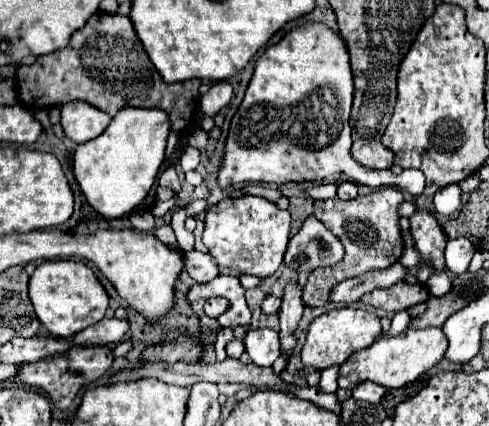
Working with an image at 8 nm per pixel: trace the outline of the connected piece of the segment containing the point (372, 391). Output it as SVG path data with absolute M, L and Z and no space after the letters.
M362 382L358 384L358 388L352 390L352 396L356 400L366 400L366 402L380 402L380 398L384 396L386 388L374 384L374 382Z

